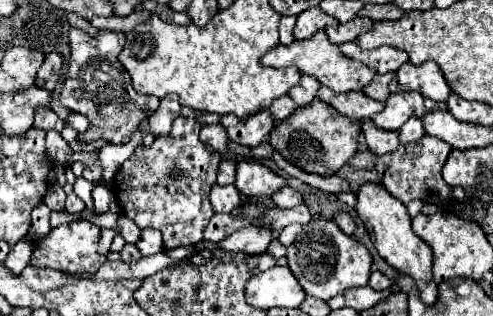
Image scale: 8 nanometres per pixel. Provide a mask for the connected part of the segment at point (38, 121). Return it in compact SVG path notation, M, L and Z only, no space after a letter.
M47 108L37 110L37 114L35 114L35 128L41 128L41 130L57 130L57 132L61 132L63 126L65 126L65 122L63 122L53 110L47 110Z

